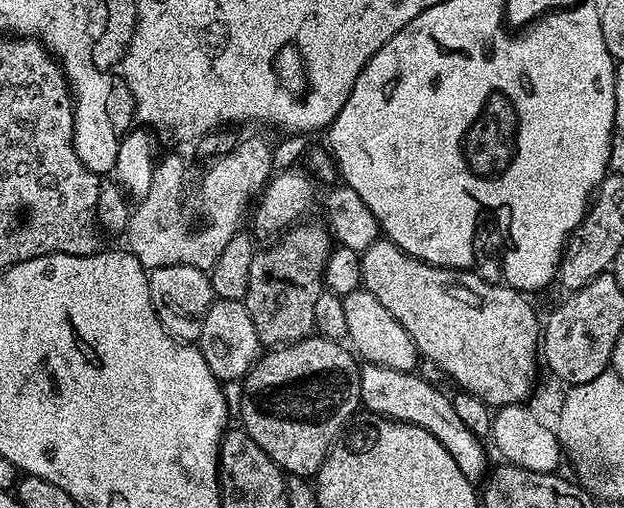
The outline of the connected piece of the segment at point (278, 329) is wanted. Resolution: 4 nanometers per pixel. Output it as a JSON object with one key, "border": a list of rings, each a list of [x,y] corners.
{"border":[[[296,223],[268,249],[260,248],[249,270],[245,302],[260,342],[267,347],[292,345],[302,337],[312,336],[313,310],[317,295],[325,291],[323,272],[333,248],[331,230],[326,224]]]}

